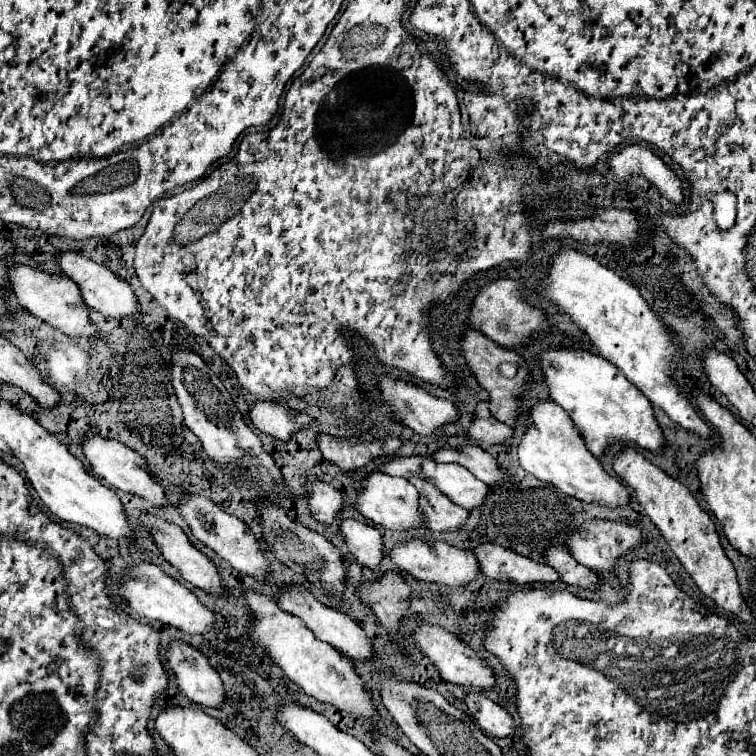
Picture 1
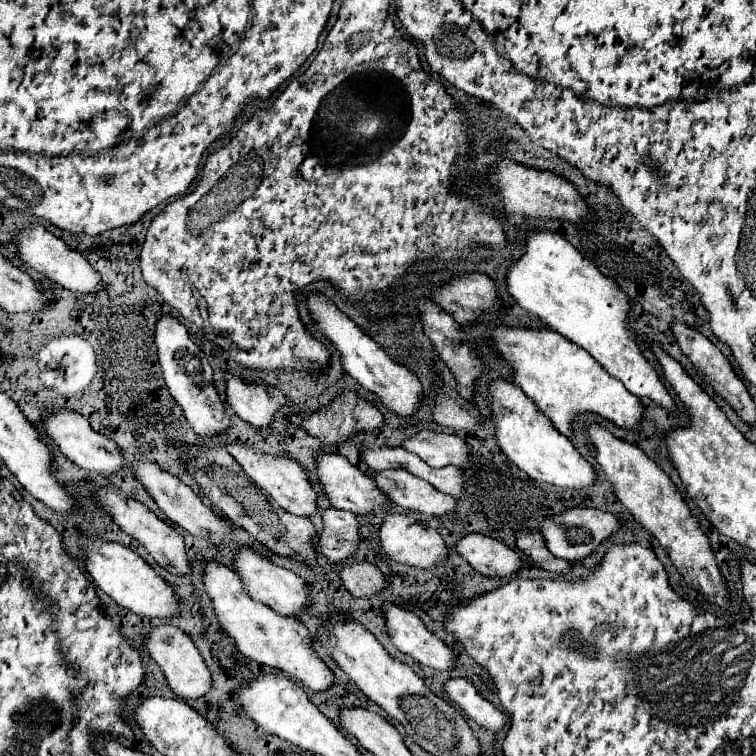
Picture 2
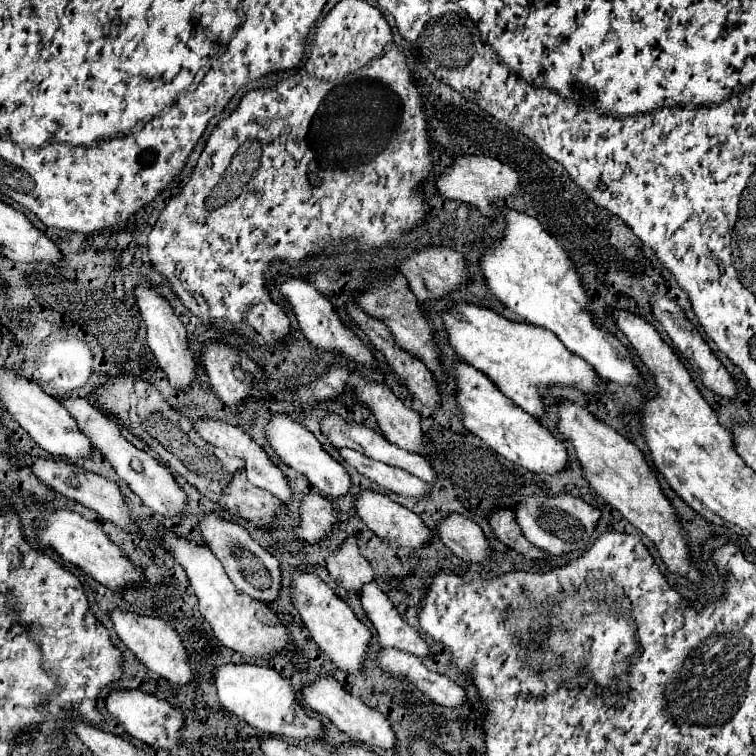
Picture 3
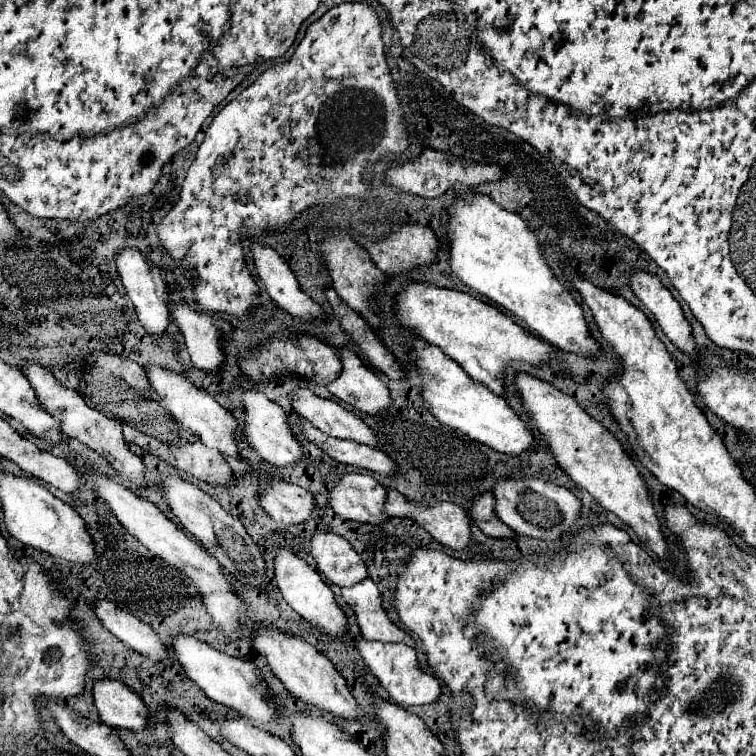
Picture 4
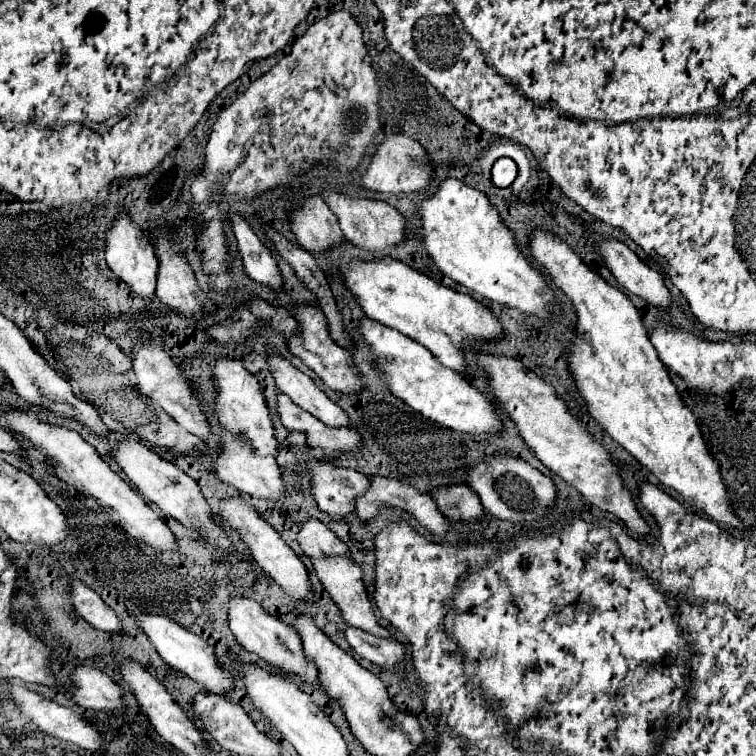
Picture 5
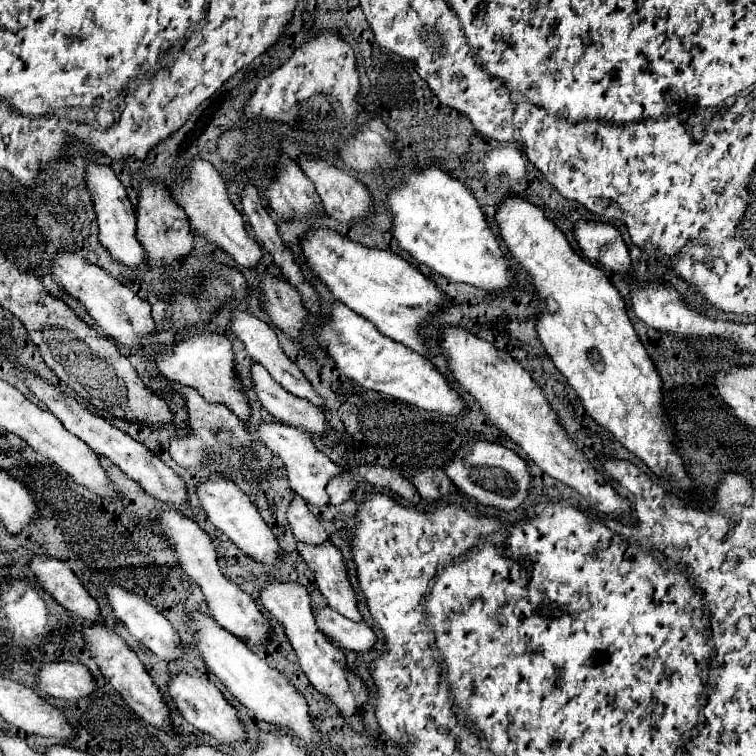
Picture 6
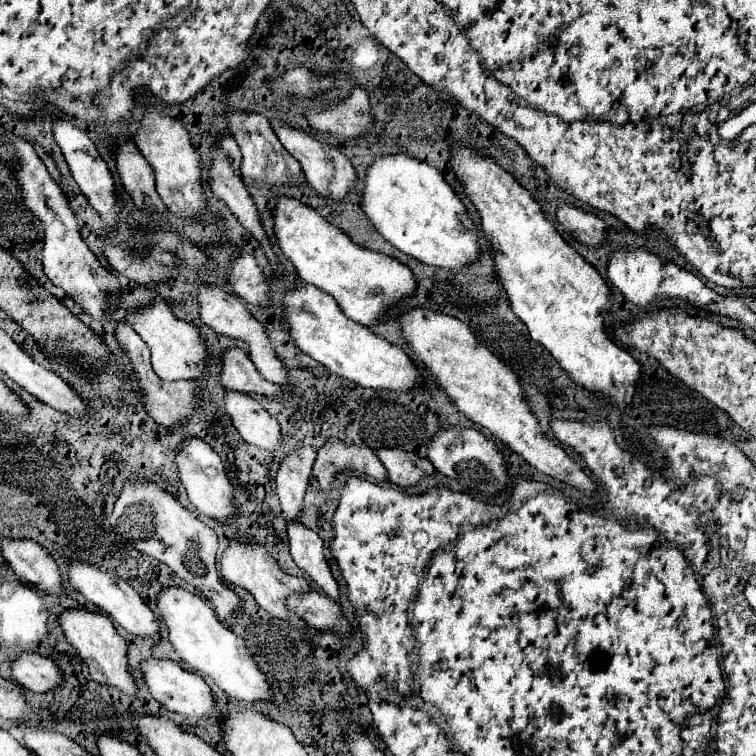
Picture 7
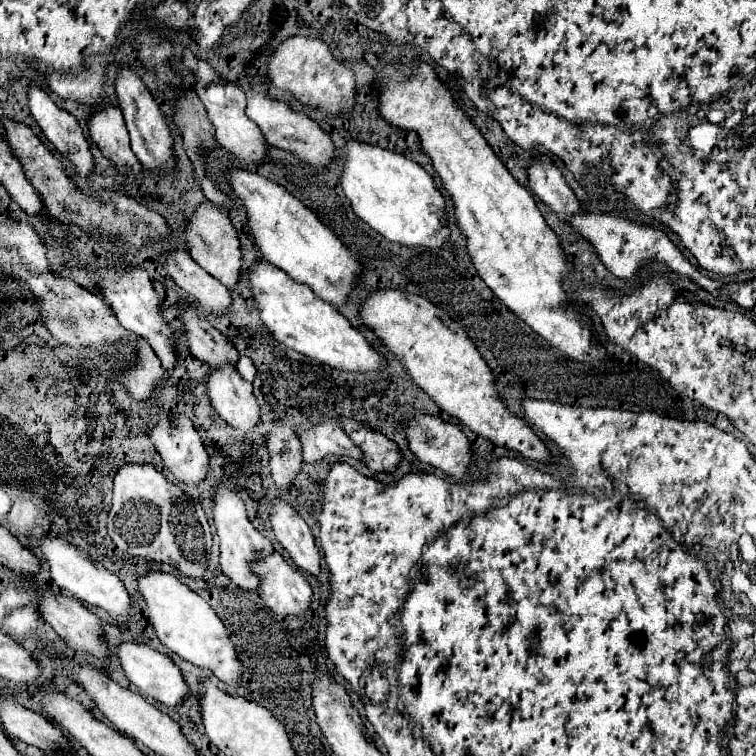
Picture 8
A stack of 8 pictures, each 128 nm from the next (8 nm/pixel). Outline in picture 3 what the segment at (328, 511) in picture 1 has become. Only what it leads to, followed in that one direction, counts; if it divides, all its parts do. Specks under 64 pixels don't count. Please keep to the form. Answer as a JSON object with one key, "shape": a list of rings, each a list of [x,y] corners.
{"shape":[[[194,420],[194,430],[206,440],[210,442],[212,446],[218,446],[222,450],[226,450],[230,456],[238,456],[244,460],[244,470],[246,470],[246,478],[256,484],[258,488],[264,488],[268,492],[272,492],[280,502],[288,504],[292,500],[292,490],[290,490],[290,484],[286,480],[286,476],[280,472],[280,468],[268,458],[268,454],[246,434],[242,432],[242,428],[238,426],[230,426],[230,424],[224,424],[222,420]]]}

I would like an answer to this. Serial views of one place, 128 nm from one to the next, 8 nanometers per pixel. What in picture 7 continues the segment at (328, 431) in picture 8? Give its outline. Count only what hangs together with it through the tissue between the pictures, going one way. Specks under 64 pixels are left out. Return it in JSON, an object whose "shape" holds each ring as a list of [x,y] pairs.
{"shape":[[[332,440],[330,444],[324,444],[318,450],[312,474],[318,478],[322,490],[332,490],[334,478],[346,470],[354,470],[356,474],[370,476],[378,482],[388,482],[384,464],[366,446],[358,448],[352,444],[344,444],[340,440]]]}

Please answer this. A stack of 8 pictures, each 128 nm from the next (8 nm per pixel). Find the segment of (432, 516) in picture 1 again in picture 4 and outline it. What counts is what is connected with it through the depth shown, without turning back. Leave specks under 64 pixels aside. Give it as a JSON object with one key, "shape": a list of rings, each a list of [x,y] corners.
{"shape":[[[302,420],[302,432],[310,442],[318,444],[328,456],[332,456],[340,464],[364,468],[364,470],[370,470],[370,472],[376,472],[382,476],[398,474],[398,464],[394,464],[394,460],[390,460],[384,452],[380,452],[376,448],[370,448],[364,444],[354,444],[350,440],[330,438],[330,436],[322,434],[318,428],[314,428],[312,424],[308,424],[306,420]]]}

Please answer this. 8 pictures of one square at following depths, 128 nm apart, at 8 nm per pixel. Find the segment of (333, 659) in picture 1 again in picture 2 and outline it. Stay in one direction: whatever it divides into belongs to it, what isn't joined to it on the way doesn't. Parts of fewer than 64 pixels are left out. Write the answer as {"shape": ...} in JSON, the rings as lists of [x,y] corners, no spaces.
{"shape":[[[210,562],[204,564],[204,584],[206,592],[212,598],[214,612],[218,620],[224,626],[224,632],[234,638],[238,650],[256,660],[258,664],[272,666],[300,682],[302,686],[310,688],[312,692],[324,692],[334,684],[334,674],[326,666],[326,662],[316,654],[312,634],[306,630],[306,626],[298,618],[286,618],[264,606],[262,602],[256,602],[248,596],[248,592],[242,586],[242,580],[238,580],[238,574],[230,568]]]}

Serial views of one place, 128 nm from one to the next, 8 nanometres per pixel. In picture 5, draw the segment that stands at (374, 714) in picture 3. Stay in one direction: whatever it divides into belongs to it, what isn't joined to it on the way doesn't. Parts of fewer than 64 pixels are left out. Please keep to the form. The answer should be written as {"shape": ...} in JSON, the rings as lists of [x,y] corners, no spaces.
{"shape":[[[232,598],[230,608],[228,608],[228,624],[230,624],[230,630],[234,632],[236,640],[248,652],[254,652],[256,656],[260,656],[268,664],[276,666],[284,674],[296,674],[298,678],[302,678],[310,686],[316,686],[316,688],[320,686],[318,670],[314,668],[312,660],[306,660],[306,656],[302,652],[302,640],[300,640],[298,632],[292,626],[288,626],[288,624],[280,622],[278,618],[270,616],[258,602],[248,600],[248,598]]]}

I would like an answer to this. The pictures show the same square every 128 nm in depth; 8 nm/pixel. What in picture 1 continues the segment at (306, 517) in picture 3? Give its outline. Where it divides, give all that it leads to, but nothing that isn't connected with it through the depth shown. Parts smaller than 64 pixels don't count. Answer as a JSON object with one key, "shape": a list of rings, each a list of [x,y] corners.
{"shape":[[[342,520],[340,524],[342,536],[346,540],[346,546],[350,548],[350,552],[354,554],[358,564],[364,564],[372,570],[376,570],[386,554],[384,550],[384,542],[382,542],[382,534],[378,528],[358,522],[358,520]]]}

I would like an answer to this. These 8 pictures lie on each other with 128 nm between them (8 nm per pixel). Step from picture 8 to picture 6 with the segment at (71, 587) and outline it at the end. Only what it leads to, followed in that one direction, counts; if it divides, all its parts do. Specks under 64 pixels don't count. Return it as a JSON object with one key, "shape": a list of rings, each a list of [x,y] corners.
{"shape":[[[108,586],[104,590],[106,594],[106,600],[110,602],[116,618],[130,630],[130,634],[140,642],[144,644],[148,650],[152,650],[158,658],[162,660],[180,660],[184,658],[184,652],[182,652],[182,642],[180,642],[180,634],[178,630],[174,630],[174,626],[154,608],[150,606],[144,598],[140,598],[138,594],[132,594],[132,592],[126,592],[124,588],[118,588],[118,586]]]}

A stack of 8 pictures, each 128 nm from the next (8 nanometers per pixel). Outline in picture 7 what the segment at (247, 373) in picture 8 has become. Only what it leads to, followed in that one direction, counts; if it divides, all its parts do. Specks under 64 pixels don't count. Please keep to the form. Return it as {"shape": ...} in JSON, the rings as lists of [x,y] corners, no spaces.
{"shape":[[[200,286],[200,290],[198,290],[198,306],[200,306],[200,318],[202,318],[202,322],[206,326],[210,326],[218,334],[224,334],[224,336],[230,336],[234,340],[242,340],[242,342],[248,344],[250,360],[256,364],[258,372],[266,380],[276,382],[276,384],[286,384],[288,382],[288,370],[284,368],[282,360],[278,358],[276,350],[272,348],[270,338],[266,334],[266,328],[262,326],[262,322],[258,322],[250,314],[250,310],[238,298],[234,298],[232,294],[226,294],[218,286]]]}

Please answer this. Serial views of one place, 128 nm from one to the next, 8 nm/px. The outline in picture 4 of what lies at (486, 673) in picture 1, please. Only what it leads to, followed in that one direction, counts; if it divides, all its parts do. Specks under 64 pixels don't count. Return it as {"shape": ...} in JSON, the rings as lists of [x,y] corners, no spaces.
{"shape":[[[370,578],[358,582],[356,586],[342,588],[342,596],[354,608],[362,636],[366,640],[402,642],[402,644],[410,644],[412,648],[416,646],[416,642],[388,618],[382,606],[380,590]]]}

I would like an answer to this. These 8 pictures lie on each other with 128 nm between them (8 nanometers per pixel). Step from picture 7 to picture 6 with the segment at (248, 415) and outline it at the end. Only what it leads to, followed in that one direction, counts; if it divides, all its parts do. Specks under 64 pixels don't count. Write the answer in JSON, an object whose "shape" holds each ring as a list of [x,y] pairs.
{"shape":[[[262,422],[260,428],[258,428],[258,434],[260,438],[266,442],[266,446],[284,462],[286,470],[288,470],[288,482],[290,482],[290,488],[302,496],[308,504],[314,504],[314,506],[328,506],[330,502],[330,496],[326,492],[326,484],[330,482],[330,478],[342,474],[344,470],[340,466],[336,466],[328,456],[324,456],[314,444],[312,444],[312,438],[306,430],[300,430],[300,428],[292,428],[292,426],[286,426],[282,422]]]}

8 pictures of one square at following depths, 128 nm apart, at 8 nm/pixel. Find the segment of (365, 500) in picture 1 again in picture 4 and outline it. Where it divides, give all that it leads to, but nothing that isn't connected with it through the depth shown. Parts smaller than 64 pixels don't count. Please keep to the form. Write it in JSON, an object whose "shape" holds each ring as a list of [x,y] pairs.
{"shape":[[[248,390],[242,394],[244,398],[244,410],[246,410],[246,426],[244,426],[244,434],[248,444],[270,464],[274,466],[290,466],[296,464],[304,458],[302,446],[300,442],[294,438],[290,424],[288,424],[288,416],[286,412],[272,400],[268,400],[262,392],[258,390]]]}

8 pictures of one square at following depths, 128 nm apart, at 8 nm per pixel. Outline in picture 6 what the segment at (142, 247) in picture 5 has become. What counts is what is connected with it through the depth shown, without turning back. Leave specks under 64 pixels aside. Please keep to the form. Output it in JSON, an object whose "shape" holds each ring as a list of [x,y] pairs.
{"shape":[[[88,164],[86,166],[86,186],[90,188],[90,196],[94,200],[102,246],[110,252],[114,262],[130,266],[130,268],[142,268],[146,264],[146,252],[142,244],[136,240],[136,214],[116,174],[108,166]]]}

